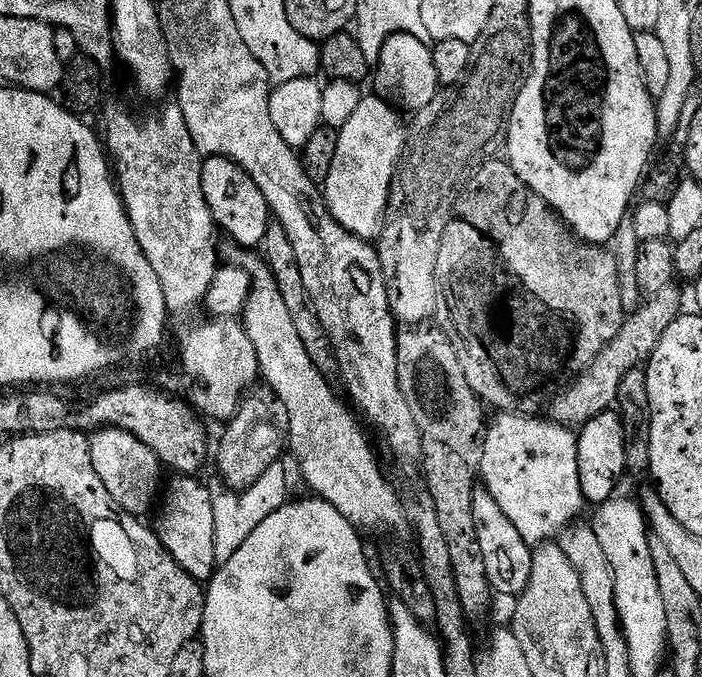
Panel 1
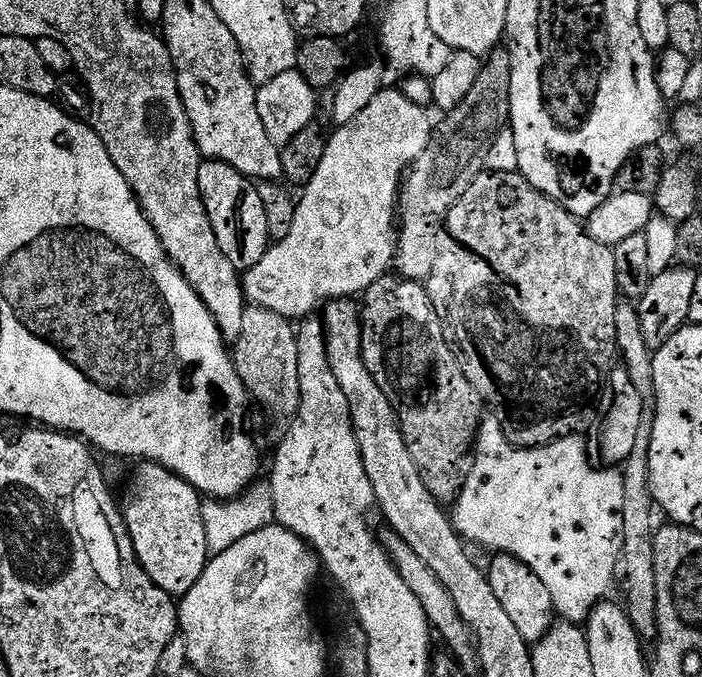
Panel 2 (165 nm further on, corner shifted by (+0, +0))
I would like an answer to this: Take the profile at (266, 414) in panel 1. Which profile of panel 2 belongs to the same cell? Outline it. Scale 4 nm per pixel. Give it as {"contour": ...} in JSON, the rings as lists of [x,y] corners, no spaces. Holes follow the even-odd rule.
{"contour":[[[245,307],[242,314],[242,334],[234,341],[232,360],[236,363],[238,374],[244,383],[244,389],[253,401],[260,403],[264,412],[269,412],[281,426],[287,425],[300,409],[300,387],[298,386],[298,338],[293,321],[280,317],[273,310]]]}

